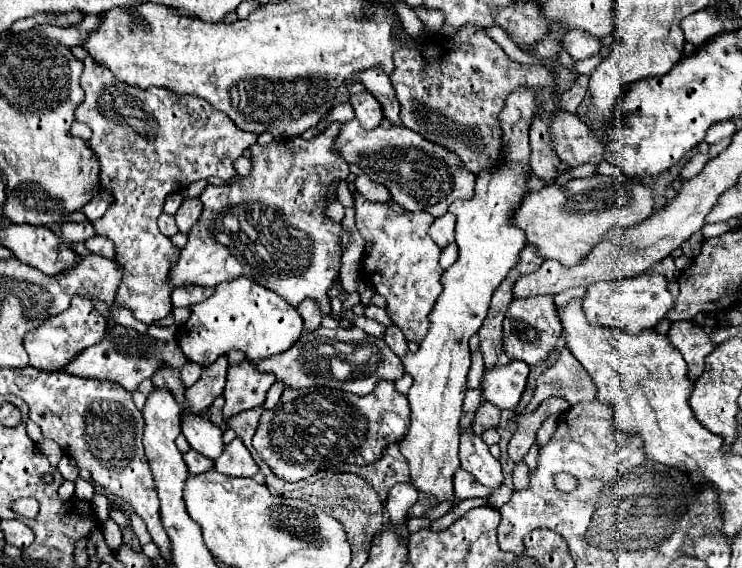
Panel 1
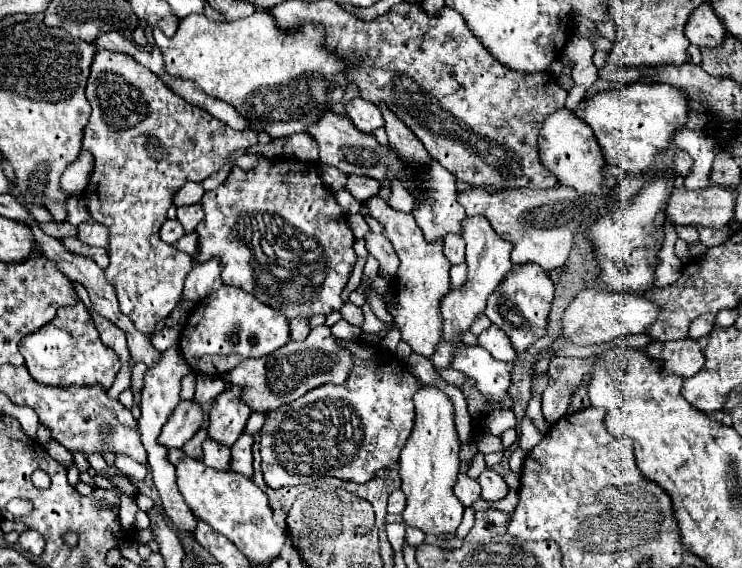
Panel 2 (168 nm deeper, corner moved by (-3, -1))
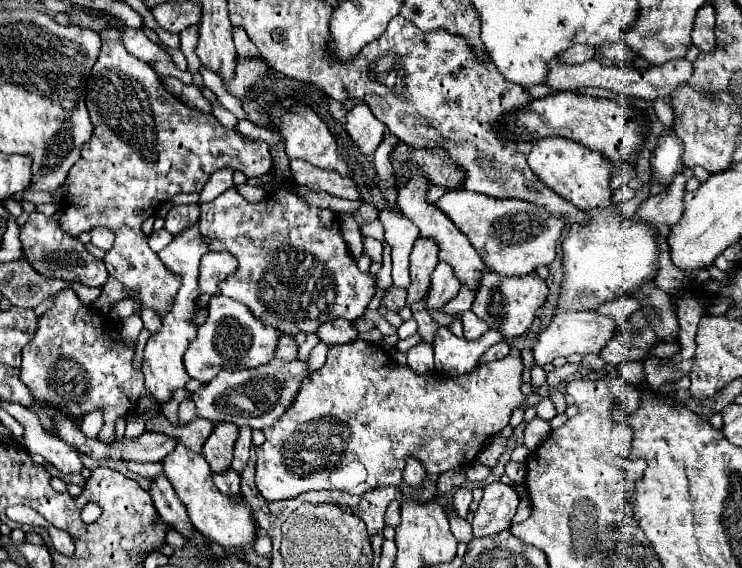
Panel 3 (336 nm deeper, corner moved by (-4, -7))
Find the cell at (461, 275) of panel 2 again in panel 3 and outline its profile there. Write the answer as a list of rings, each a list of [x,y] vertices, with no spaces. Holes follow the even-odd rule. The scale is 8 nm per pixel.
[[[439,328],[433,338],[435,368],[443,376],[461,376],[479,366],[483,350],[501,342],[503,334],[499,330],[487,330],[479,340],[465,340],[451,334],[449,328]]]

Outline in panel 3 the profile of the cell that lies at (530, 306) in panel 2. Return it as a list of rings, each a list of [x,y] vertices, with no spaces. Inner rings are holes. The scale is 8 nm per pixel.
[[[485,272],[473,302],[473,312],[489,324],[489,328],[499,328],[505,338],[521,336],[533,322],[535,312],[543,306],[547,298],[547,284],[539,278],[537,272],[529,272],[523,278],[503,278],[495,276],[495,272]]]

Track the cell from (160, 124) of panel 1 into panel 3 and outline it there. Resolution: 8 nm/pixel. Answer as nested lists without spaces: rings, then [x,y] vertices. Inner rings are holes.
[[[105,28],[99,32],[99,36],[103,44],[87,80],[85,96],[85,104],[93,124],[93,136],[89,144],[83,144],[81,148],[81,160],[77,160],[69,170],[67,196],[63,196],[63,214],[59,218],[59,226],[73,236],[89,232],[95,226],[111,228],[115,232],[115,244],[105,256],[105,266],[109,274],[113,274],[127,288],[137,288],[137,292],[133,294],[133,298],[139,298],[141,302],[137,314],[141,312],[141,308],[153,308],[163,316],[163,312],[171,308],[173,294],[179,290],[179,278],[173,272],[167,272],[157,254],[151,252],[147,244],[149,236],[141,232],[141,224],[175,194],[201,192],[215,170],[231,168],[243,172],[247,178],[257,178],[265,174],[267,150],[253,140],[243,138],[237,130],[225,130],[211,114],[193,110],[171,96],[165,90],[161,78],[151,70],[151,66],[137,60],[125,50],[119,30]]]

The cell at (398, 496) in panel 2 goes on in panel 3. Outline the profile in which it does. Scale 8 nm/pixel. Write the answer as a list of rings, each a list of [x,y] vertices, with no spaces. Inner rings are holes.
[[[393,500],[385,512],[385,524],[387,526],[399,526],[399,516],[401,516],[401,506],[397,500]]]

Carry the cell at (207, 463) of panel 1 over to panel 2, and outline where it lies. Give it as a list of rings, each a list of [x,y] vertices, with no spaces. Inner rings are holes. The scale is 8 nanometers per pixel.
[[[202,428],[198,430],[198,434],[194,434],[194,438],[190,442],[186,442],[186,446],[182,448],[186,452],[188,458],[194,458],[194,460],[202,460],[202,442],[206,440],[208,432]]]

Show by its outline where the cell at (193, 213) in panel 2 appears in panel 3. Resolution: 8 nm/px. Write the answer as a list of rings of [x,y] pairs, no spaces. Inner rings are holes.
[[[173,206],[165,216],[165,230],[179,234],[183,228],[199,222],[199,206]]]

